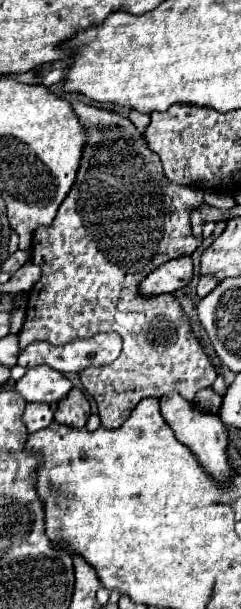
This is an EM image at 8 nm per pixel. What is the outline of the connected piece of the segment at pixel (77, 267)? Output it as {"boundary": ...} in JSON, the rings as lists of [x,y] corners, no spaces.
{"boundary":[[[72,103],[80,123],[88,131],[84,147],[84,159],[78,171],[78,179],[60,205],[56,219],[48,227],[38,227],[32,239],[32,261],[40,265],[42,277],[32,287],[26,307],[26,321],[18,333],[20,351],[34,341],[46,341],[52,345],[66,345],[74,339],[86,339],[100,331],[116,331],[122,341],[122,355],[104,367],[88,367],[78,375],[88,375],[88,393],[98,403],[98,415],[102,427],[118,429],[140,403],[140,399],[160,399],[171,391],[178,391],[184,399],[192,401],[198,389],[210,387],[218,377],[204,347],[192,333],[190,319],[184,315],[180,303],[173,294],[144,297],[138,291],[140,279],[146,279],[156,267],[170,259],[192,255],[202,239],[192,235],[191,212],[204,203],[202,189],[184,187],[172,183],[162,173],[162,163],[152,153],[138,129],[130,119],[120,113],[88,107],[84,103]]]}

